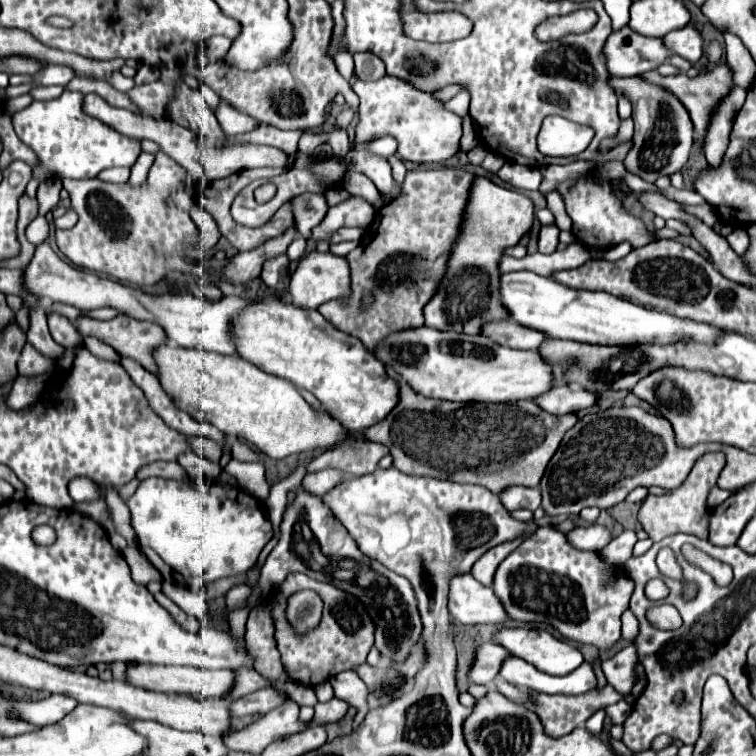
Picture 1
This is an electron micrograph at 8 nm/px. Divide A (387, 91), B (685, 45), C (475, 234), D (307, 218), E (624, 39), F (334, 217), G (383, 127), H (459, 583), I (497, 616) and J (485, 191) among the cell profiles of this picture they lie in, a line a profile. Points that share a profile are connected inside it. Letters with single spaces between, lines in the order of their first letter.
A G
B
C J
D
E
F
H I

